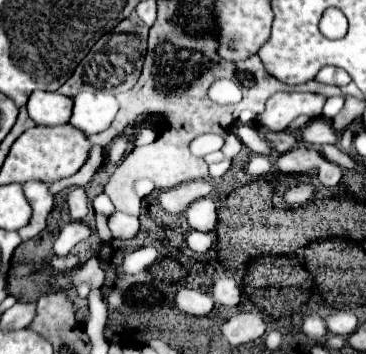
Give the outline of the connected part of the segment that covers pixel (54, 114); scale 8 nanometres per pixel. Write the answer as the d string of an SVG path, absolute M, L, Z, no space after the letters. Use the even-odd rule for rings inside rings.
M33 91L27 103L29 117L37 125L61 125L71 119L73 99L61 93L47 93L47 91Z

